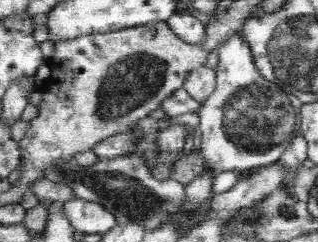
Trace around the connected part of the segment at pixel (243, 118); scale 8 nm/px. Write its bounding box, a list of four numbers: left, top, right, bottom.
[186,28,302,217]

